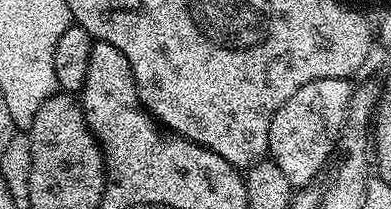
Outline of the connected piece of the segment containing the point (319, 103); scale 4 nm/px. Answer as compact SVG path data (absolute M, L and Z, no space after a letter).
M345 77L317 79L305 83L305 87L301 87L301 91L297 91L297 95L293 95L293 99L284 103L271 117L267 136L269 157L281 169L281 175L289 179L292 187L307 185L319 172L324 172L343 130L347 110L351 107L351 83Z

